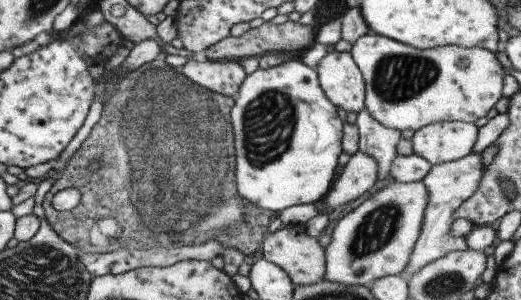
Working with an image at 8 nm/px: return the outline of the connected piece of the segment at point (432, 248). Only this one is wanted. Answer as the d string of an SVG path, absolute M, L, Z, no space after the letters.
M471 151L462 158L430 166L430 170L421 180L428 190L428 204L424 208L424 218L422 218L418 240L410 252L406 268L400 274L403 278L409 278L410 274L418 272L422 266L426 266L432 260L442 258L448 252L468 249L465 237L450 236L450 224L453 222L453 211L476 190L483 173L481 158L480 154Z

